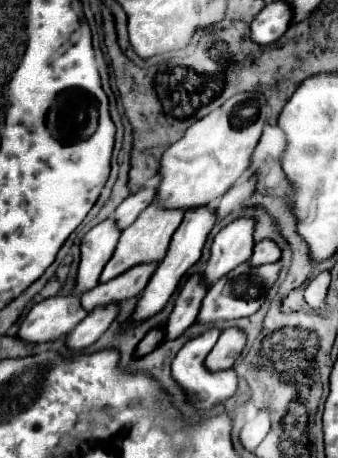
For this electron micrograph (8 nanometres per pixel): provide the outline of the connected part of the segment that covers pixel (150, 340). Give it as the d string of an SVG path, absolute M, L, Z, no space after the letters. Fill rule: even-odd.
M152 329L144 339L142 339L142 343L138 343L138 347L136 347L136 351L134 351L134 357L144 357L144 355L148 355L150 351L154 351L158 345L160 345L160 341L162 341L162 329Z

